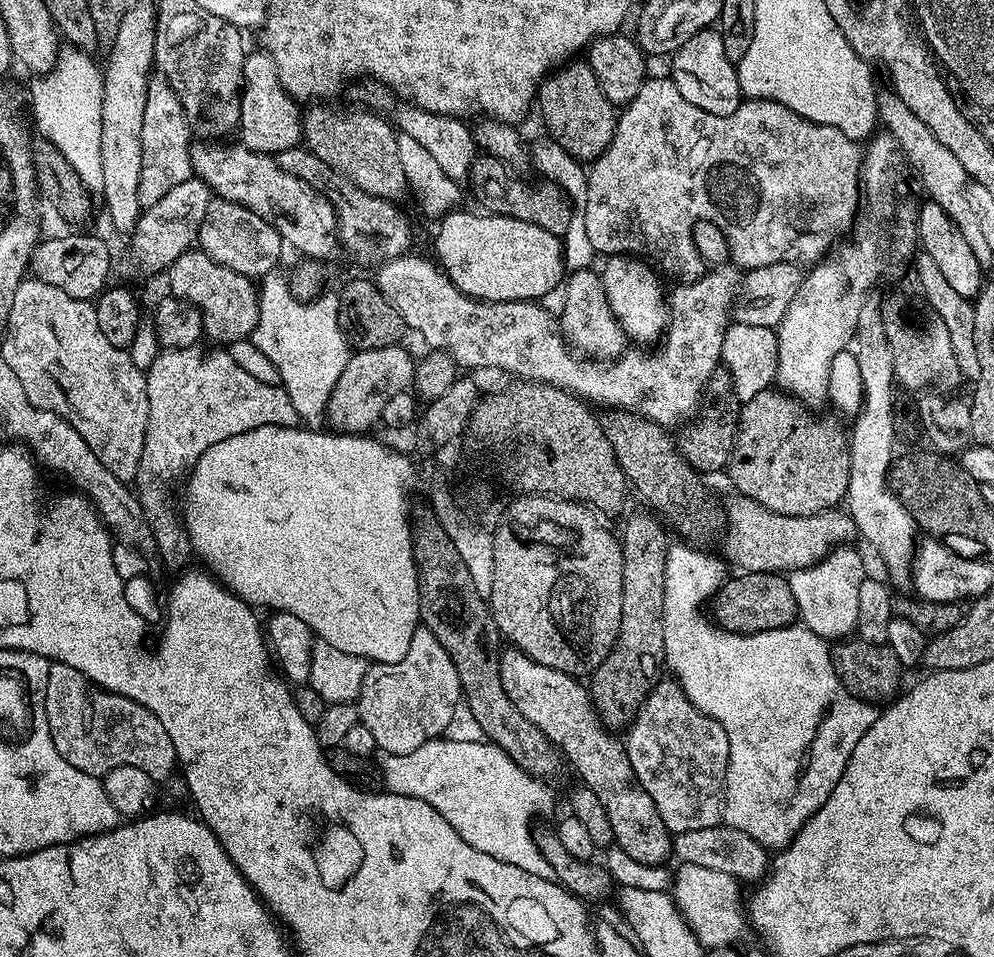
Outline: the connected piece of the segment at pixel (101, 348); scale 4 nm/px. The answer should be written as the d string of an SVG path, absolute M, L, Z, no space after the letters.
M26 278L18 290L14 290L14 306L10 306L8 328L3 332L2 340L2 354L10 370L18 374L18 382L22 382L26 398L30 398L34 406L66 418L66 422L70 422L70 426L82 434L86 446L94 450L98 462L102 462L102 466L106 466L114 478L125 482L135 481L136 472L140 468L142 446L146 442L148 377L145 369L134 366L129 349L110 346L98 326L95 303L70 298L66 290L58 290L56 286L35 278Z

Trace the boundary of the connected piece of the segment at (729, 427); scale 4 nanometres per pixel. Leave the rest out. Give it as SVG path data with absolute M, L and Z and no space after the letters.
M723 366L717 367L700 394L694 419L679 429L681 432L680 438L678 436L678 449L693 470L707 474L707 472L723 473L727 469L736 437L736 428L740 425L741 403L734 394L734 384L728 371Z

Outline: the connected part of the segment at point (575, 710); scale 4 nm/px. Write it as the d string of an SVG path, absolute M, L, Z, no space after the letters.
M508 646L503 649L500 653L500 677L502 678L502 690L506 690L506 694L510 698L510 702L514 702L514 706L518 711L522 713L526 718L530 718L530 722L534 722L534 726L538 726L542 730L542 734L548 736L548 741L551 744L556 745L557 749L562 753L563 759L568 760L572 763L572 768L581 776L583 787L594 790L594 794L598 794L598 802L602 802L602 806L606 806L606 814L610 817L610 830L614 830L614 844L620 847L630 854L634 858L635 862L652 864L652 865L663 865L665 861L672 856L672 837L673 833L669 832L666 822L662 822L662 814L658 814L658 806L654 806L654 801L651 800L650 794L646 794L646 790L642 786L642 782L636 780L634 770L630 766L630 758L626 754L623 743L618 739L615 740L613 733L609 729L604 727L604 723L600 721L600 716L596 712L596 708L592 705L592 698L587 687L584 688L579 679L575 676L568 676L562 670L554 670L550 666L542 666L538 662L534 662L530 659L525 652L519 652L514 647Z

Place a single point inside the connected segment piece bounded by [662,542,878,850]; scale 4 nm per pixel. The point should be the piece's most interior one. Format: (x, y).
(792, 724)

